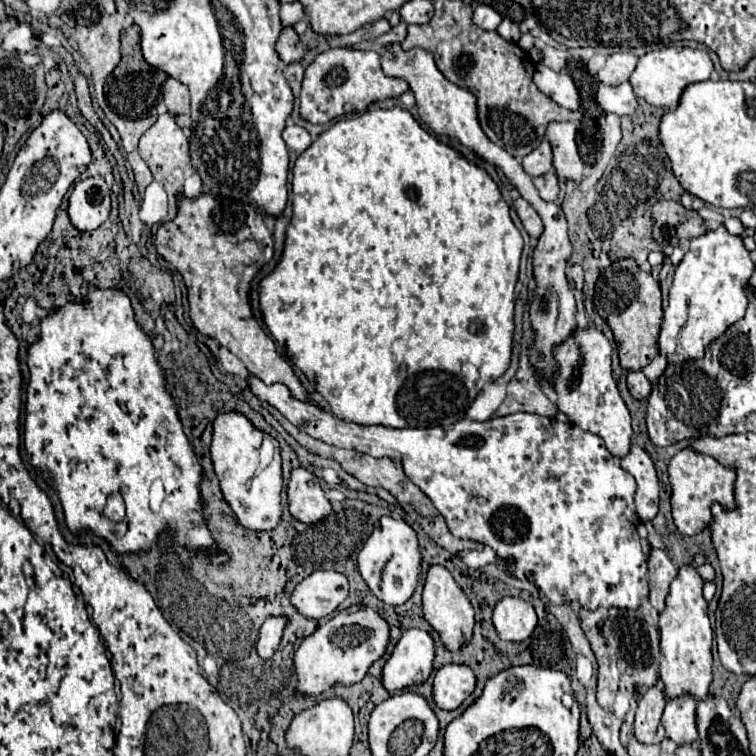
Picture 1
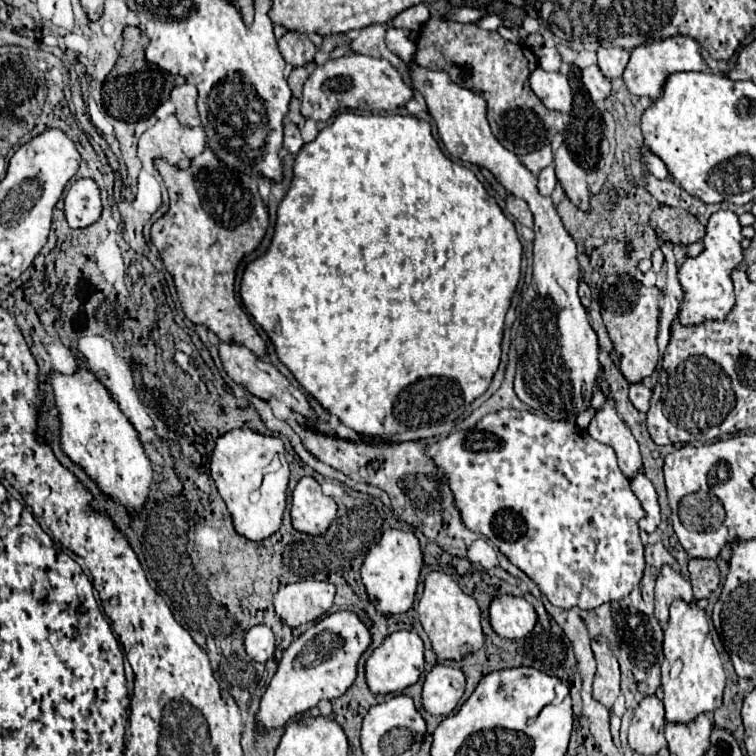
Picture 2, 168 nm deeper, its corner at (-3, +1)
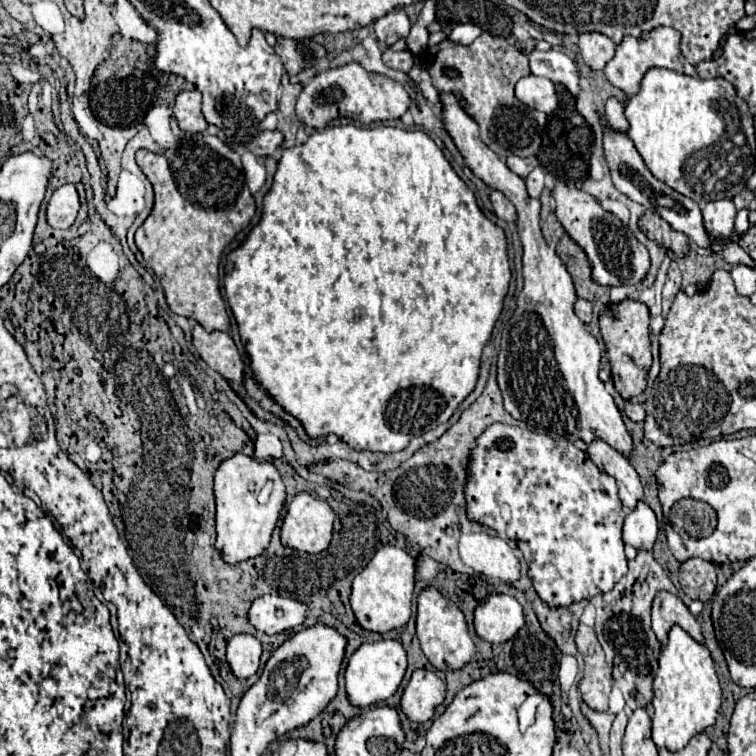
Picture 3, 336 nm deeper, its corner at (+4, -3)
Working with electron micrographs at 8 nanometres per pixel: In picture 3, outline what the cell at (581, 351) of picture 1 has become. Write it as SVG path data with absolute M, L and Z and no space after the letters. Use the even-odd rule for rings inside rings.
M593 441L587 449L587 455L599 467L599 471L617 481L619 499L625 509L635 509L635 505L643 501L643 485L639 475L621 453L615 453L615 449L611 449L605 441Z

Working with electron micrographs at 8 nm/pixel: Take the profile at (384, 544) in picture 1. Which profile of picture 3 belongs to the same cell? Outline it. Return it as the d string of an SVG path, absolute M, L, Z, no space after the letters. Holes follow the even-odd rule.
M385 545L373 555L369 565L353 579L349 603L357 623L365 631L385 633L391 629L399 629L409 621L413 599L413 573L415 561L411 559L411 555L395 545Z

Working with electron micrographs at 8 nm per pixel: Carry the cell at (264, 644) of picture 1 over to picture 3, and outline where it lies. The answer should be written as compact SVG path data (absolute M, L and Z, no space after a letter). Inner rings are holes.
M235 635L227 643L227 663L237 679L249 679L259 669L261 643L251 635Z

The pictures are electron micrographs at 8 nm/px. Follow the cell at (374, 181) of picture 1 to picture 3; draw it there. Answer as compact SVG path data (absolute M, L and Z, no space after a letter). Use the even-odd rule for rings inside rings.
M339 125L313 133L303 145L281 149L273 185L263 199L261 219L247 233L247 239L227 255L223 283L231 313L239 327L239 337L249 355L253 379L265 389L265 393L299 419L311 439L333 433L357 451L391 453L405 449L413 437L445 423L459 403L475 389L481 353L501 315L509 281L511 269L503 229L481 213L475 193L459 179L443 151L427 133L387 125Z

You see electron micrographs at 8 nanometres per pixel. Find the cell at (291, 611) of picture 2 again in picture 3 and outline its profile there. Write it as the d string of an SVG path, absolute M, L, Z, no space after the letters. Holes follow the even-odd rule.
M263 595L253 601L249 607L249 623L267 635L275 635L287 629L293 629L305 621L307 607L289 597Z

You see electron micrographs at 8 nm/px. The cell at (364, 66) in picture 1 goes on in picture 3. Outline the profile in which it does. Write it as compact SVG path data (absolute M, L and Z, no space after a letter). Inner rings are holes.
M349 63L337 69L319 73L309 81L309 85L301 91L297 99L297 119L307 127L321 131L327 127L329 121L337 117L347 117L363 125L369 125L375 121L393 121L393 119L399 119L409 107L411 107L411 97L401 83L385 75L369 73L359 63Z

